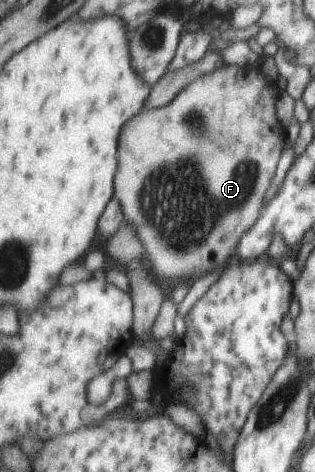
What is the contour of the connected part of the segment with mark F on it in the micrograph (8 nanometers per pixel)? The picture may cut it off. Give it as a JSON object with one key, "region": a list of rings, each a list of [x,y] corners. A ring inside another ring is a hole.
{"region":[[[223,65],[216,71],[198,75],[191,84],[188,84],[171,104],[164,107],[153,107],[143,110],[139,115],[129,119],[121,131],[120,166],[117,169],[116,199],[119,199],[124,210],[127,222],[135,228],[148,250],[150,270],[161,278],[181,278],[194,280],[219,267],[226,267],[234,260],[240,240],[254,227],[265,204],[265,197],[272,180],[280,166],[280,158],[286,151],[287,127],[281,124],[281,116],[277,116],[277,108],[281,108],[281,96],[285,96],[285,87],[281,83],[272,81],[259,65]]]}

